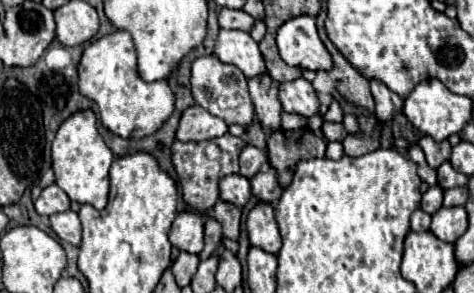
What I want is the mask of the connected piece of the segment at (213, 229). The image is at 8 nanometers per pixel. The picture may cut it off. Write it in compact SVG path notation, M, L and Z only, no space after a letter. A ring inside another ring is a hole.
M210 218L210 220L204 224L204 242L206 242L204 250L198 254L200 260L210 258L210 256L218 250L218 246L222 244L222 228L218 226L218 222L216 222L214 218Z

